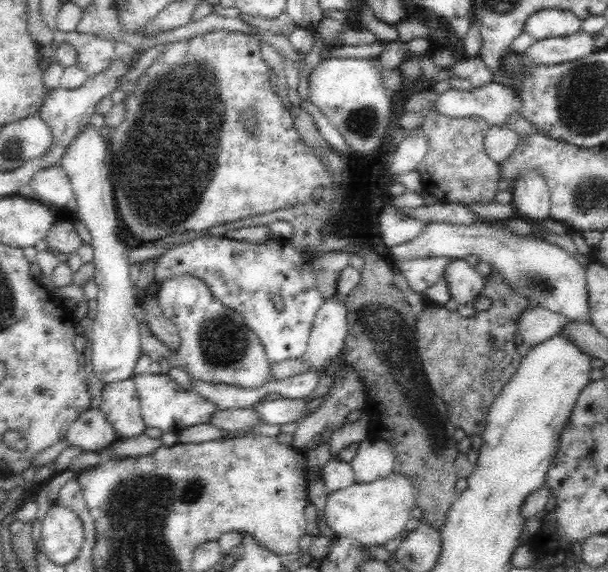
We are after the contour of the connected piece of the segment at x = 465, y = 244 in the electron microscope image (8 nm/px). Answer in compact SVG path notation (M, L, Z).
M494 220L491 224L484 222L475 222L475 224L428 223L419 236L409 242L392 246L389 250L392 258L391 263L401 262L407 258L417 258L417 256L450 256L453 259L464 259L467 255L473 254L475 258L495 267L501 273L503 281L509 283L509 287L515 293L529 299L533 306L538 305L551 310L551 312L559 312L570 321L589 321L589 297L587 297L585 266L560 246L551 244L547 238L529 239L521 234L515 234L506 226L502 226L501 220Z

